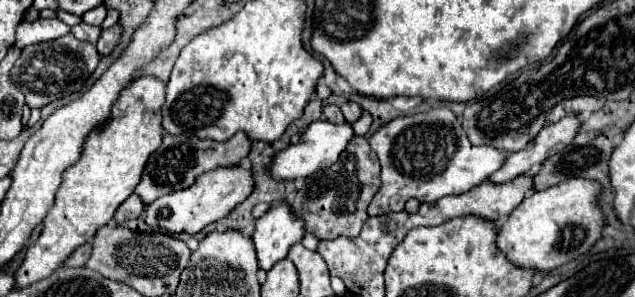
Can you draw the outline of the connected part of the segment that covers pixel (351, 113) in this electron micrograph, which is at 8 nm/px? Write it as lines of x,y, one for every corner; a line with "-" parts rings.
345,102
343,106
341,106
341,112
343,112
343,116
345,116
345,120
347,122
355,122
355,120
359,120
359,116
361,116
361,108
359,108
359,104
355,104
355,102

